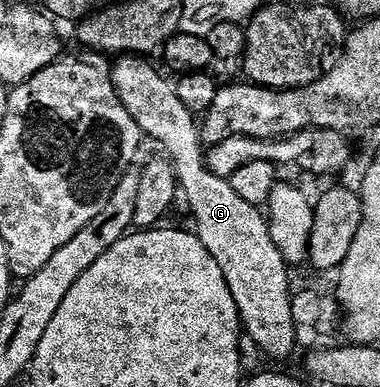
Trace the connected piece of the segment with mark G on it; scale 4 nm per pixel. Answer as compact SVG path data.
M144 57L117 58L110 67L112 88L141 132L168 150L166 155L176 169L182 199L188 202L196 222L194 234L217 261L238 305L243 332L254 339L269 360L282 361L298 347L291 311L293 294L289 266L270 237L265 212L234 193L226 179L210 173L197 116L179 100L175 86L168 84L148 62Z

